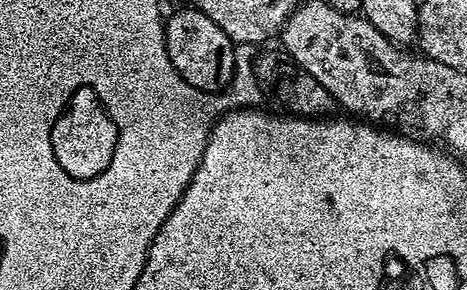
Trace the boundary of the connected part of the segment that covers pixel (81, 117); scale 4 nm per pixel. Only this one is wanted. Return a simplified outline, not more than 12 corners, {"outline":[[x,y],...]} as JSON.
{"outline":[[87,90],[51,131],[53,158],[74,180],[104,172],[117,130]]}

